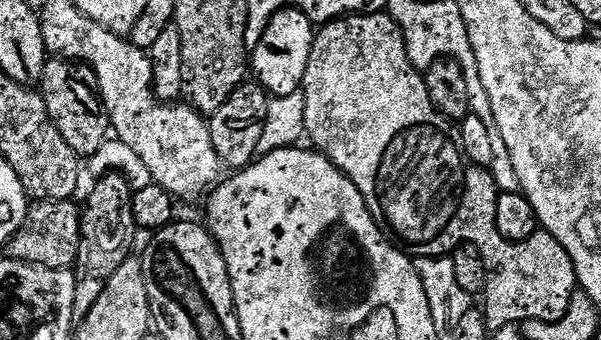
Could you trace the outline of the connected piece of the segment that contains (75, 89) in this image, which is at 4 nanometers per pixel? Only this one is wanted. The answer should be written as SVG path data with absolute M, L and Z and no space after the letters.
M66 61L51 62L44 72L45 82L41 84L40 94L46 102L50 119L56 125L60 137L68 141L75 155L94 157L108 140L107 113L103 110L99 93L93 86L85 87L82 83L74 83L78 75L69 65L71 66Z

